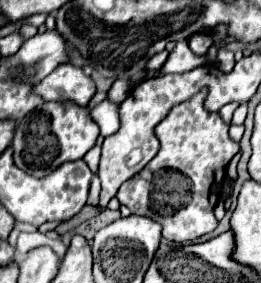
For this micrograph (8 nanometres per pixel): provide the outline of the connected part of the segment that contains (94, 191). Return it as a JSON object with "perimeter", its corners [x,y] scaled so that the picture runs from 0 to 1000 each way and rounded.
{"perimeter":[[[356,622],[352,640],[349,640],[349,654],[345,654],[333,721],[356,724],[356,728],[375,728],[383,675],[387,675],[383,633],[375,622]]]}

